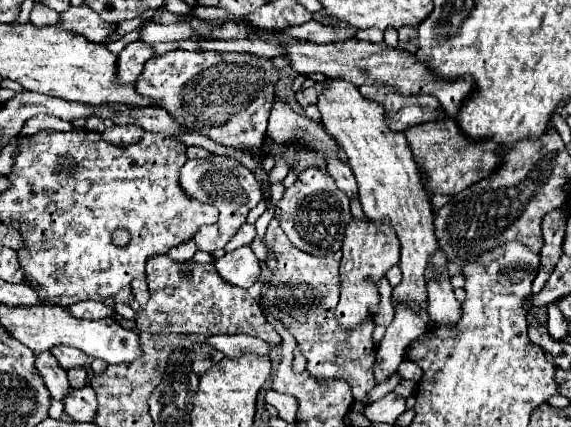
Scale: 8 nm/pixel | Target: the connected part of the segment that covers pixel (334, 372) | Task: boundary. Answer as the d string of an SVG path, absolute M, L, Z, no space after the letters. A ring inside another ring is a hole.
M276 219L270 221L268 231L264 235L264 243L272 249L276 259L276 271L268 283L268 289L262 297L262 307L266 313L276 317L296 339L298 349L308 359L306 371L316 379L342 379L352 387L354 399L364 399L366 393L376 385L372 367L376 349L372 345L374 321L358 327L352 333L344 333L336 321L336 305L340 297L340 279L338 279L338 263L342 251L330 253L326 257L314 257L300 249L296 249ZM268 305L268 309L266 309ZM342 351L342 353L340 353Z

